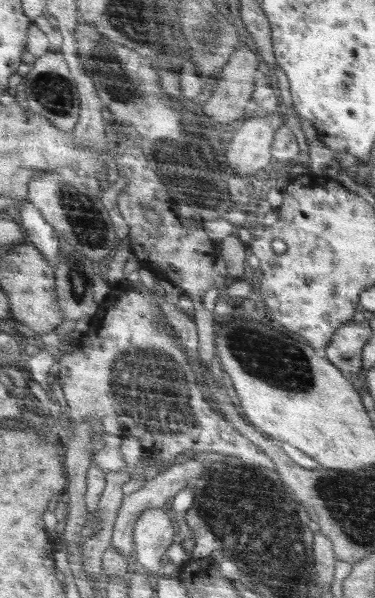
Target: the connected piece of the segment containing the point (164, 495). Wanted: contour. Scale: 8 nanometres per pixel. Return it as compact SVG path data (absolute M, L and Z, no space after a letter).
M194 459L188 460L185 463L170 465L168 469L159 472L159 474L153 478L147 480L140 490L130 495L126 495L121 512L119 513L119 518L115 525L112 546L118 547L122 552L122 555L129 558L132 557L132 553L137 549L135 540L137 523L144 513L146 513L148 509L160 509L164 507L165 503L170 498L174 498L178 491L185 489L186 484L190 481L193 482L197 477L200 477L200 474L206 465L207 464L202 464Z

